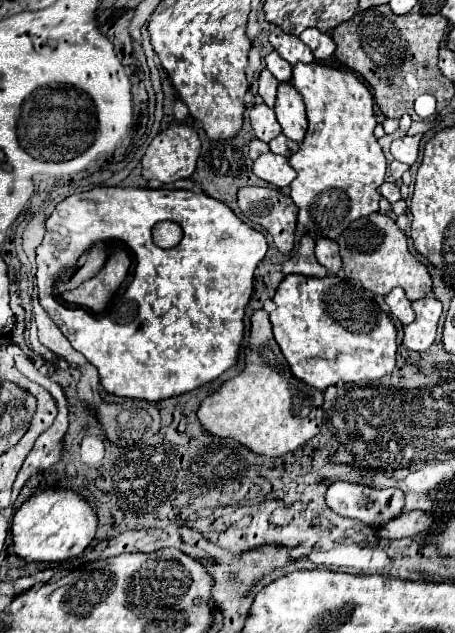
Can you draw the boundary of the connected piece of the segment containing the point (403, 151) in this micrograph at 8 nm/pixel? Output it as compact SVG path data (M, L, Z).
M406 135L406 137L402 137L402 139L392 141L390 151L392 151L392 155L394 155L398 161L402 161L402 163L406 163L406 165L412 165L412 163L418 159L420 139L422 139L422 135Z

